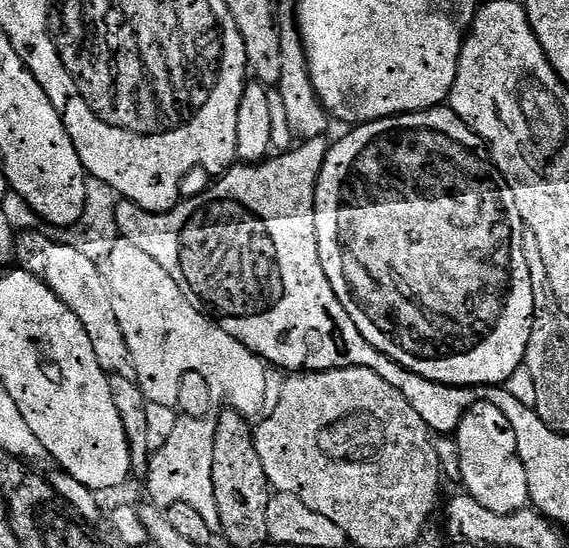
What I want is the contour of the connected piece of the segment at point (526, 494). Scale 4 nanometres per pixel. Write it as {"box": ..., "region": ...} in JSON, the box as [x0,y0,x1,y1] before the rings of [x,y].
{"box":[455,402,531,518],"region":[[[477,402],[460,420],[455,440],[460,451],[461,485],[469,497],[501,517],[512,518],[530,506],[531,488],[517,447],[517,435],[497,403]]]}

